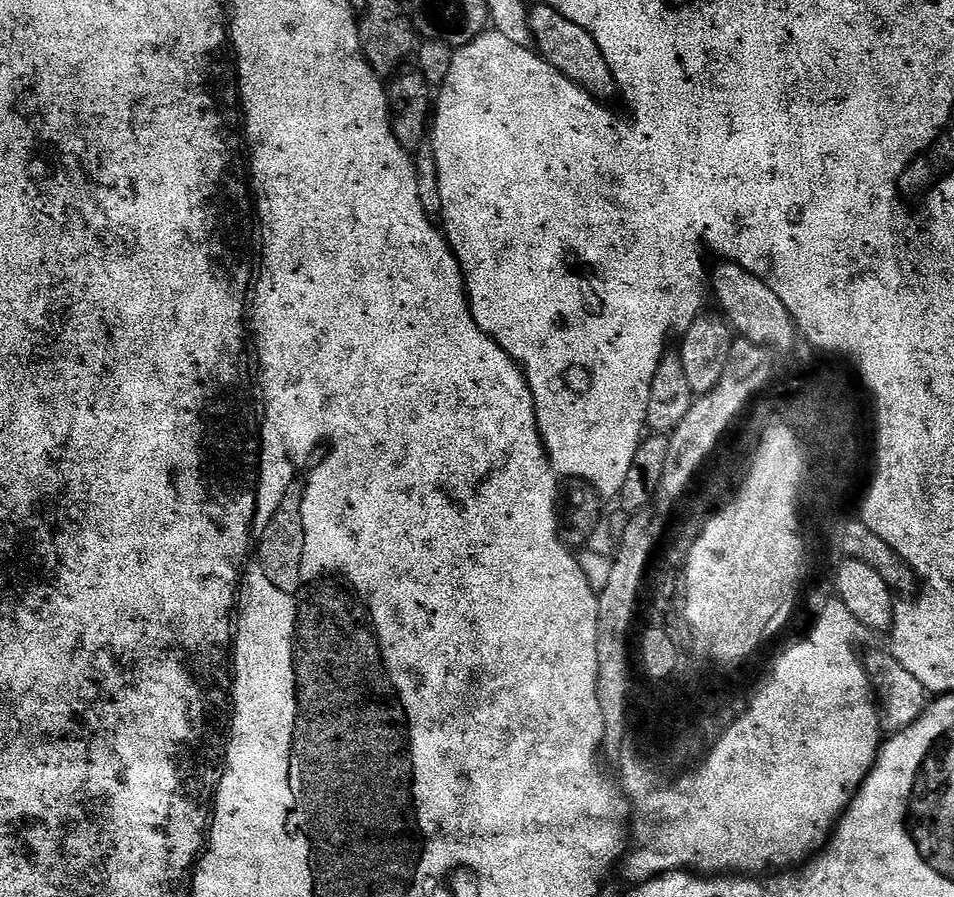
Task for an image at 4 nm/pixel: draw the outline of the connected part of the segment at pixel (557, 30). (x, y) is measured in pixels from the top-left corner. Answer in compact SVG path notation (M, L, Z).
M547 2L534 6L532 4L528 8L528 21L535 51L546 63L554 66L554 70L558 70L566 79L573 80L580 88L585 88L594 97L603 97L603 92L608 96L617 95L616 79L612 77L602 50L598 50L598 42L594 42L594 38L586 30L582 30L582 26L558 14L558 10L554 10L554 6Z

